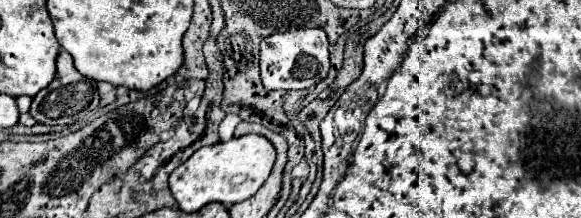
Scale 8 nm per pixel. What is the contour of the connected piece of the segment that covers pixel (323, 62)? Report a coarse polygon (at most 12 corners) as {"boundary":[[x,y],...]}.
{"boundary":[[320,28],[260,44],[268,90],[308,90],[328,76]]}

